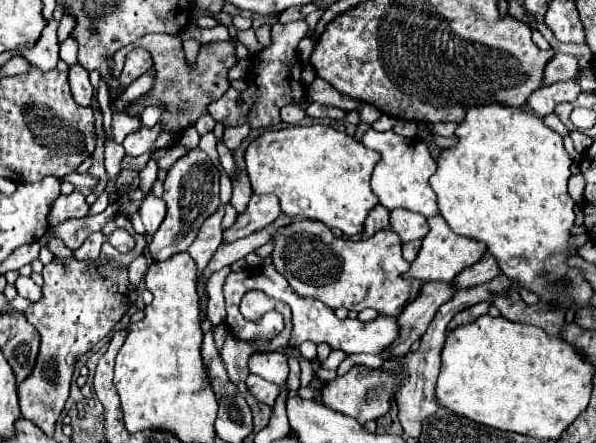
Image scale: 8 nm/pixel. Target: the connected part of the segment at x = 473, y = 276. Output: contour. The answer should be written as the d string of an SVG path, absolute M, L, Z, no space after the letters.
M485 254L475 266L469 266L467 270L463 270L463 274L457 274L453 284L457 288L467 288L467 286L475 286L479 282L489 282L491 278L495 278L501 272L499 262L493 254Z

